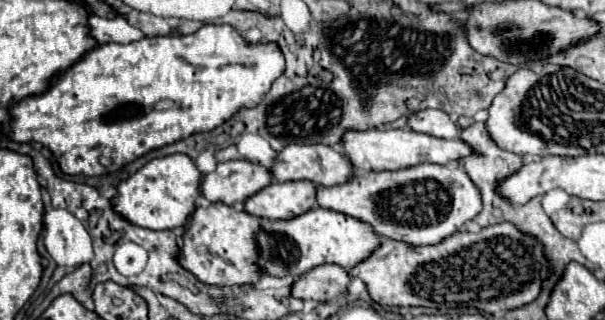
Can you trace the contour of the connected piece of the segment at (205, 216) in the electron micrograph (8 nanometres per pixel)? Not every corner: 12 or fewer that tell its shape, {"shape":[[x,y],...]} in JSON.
{"shape":[[197,207],[177,261],[207,285],[253,275],[259,219]]}

